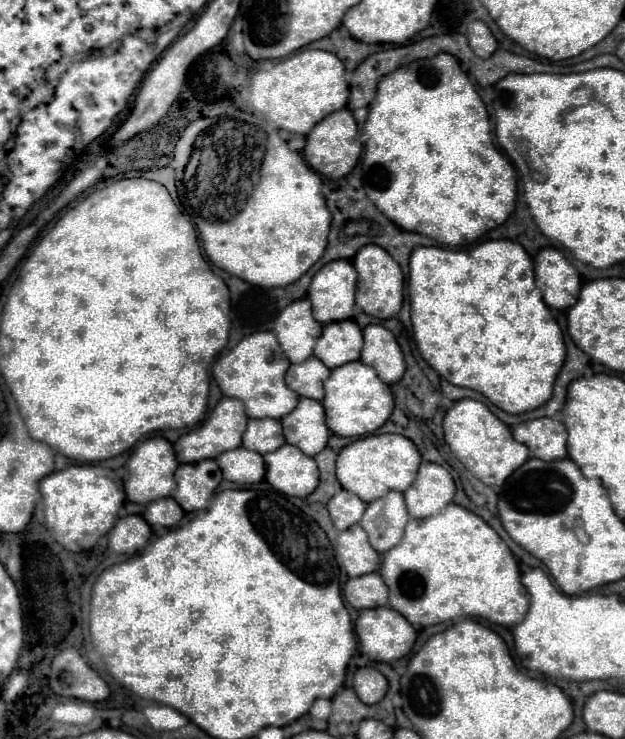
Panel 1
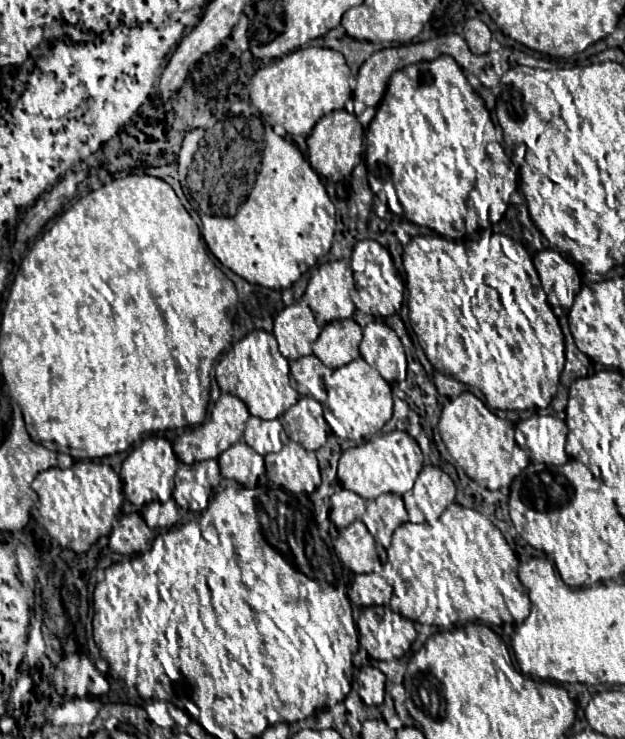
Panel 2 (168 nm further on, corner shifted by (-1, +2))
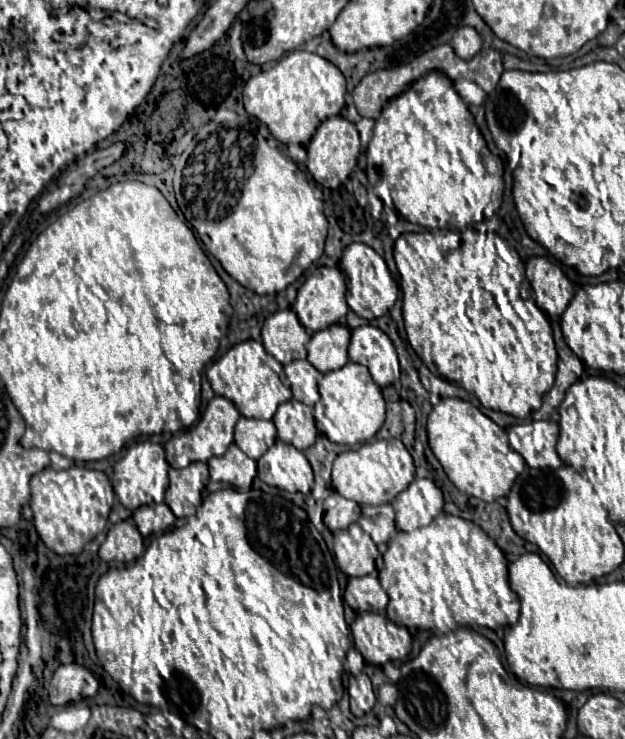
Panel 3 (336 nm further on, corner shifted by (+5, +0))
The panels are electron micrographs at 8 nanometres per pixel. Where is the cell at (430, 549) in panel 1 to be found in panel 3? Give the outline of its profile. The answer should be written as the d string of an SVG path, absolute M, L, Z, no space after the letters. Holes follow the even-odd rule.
M441 512L431 526L417 528L411 534L397 532L397 536L389 540L383 562L385 566L379 570L379 581L389 596L387 618L395 624L443 635L457 626L485 626L497 630L519 620L519 598L509 588L505 554L477 524L469 520Z

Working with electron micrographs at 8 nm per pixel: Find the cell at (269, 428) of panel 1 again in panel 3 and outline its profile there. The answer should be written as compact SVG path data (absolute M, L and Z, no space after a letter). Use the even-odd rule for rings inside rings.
M241 416L235 426L235 444L253 460L265 454L277 439L273 421L255 420Z

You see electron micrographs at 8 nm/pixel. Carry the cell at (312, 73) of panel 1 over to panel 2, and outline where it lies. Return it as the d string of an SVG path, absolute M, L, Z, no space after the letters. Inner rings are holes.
M307 46L257 70L245 90L251 104L273 124L283 126L289 136L309 136L323 114L345 106L351 92L347 78L349 70L341 54L329 48Z

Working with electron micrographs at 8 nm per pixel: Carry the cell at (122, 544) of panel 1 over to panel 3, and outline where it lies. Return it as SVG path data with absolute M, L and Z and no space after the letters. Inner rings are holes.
M131 520L113 524L105 542L99 548L99 558L105 562L131 562L145 552L145 542Z

